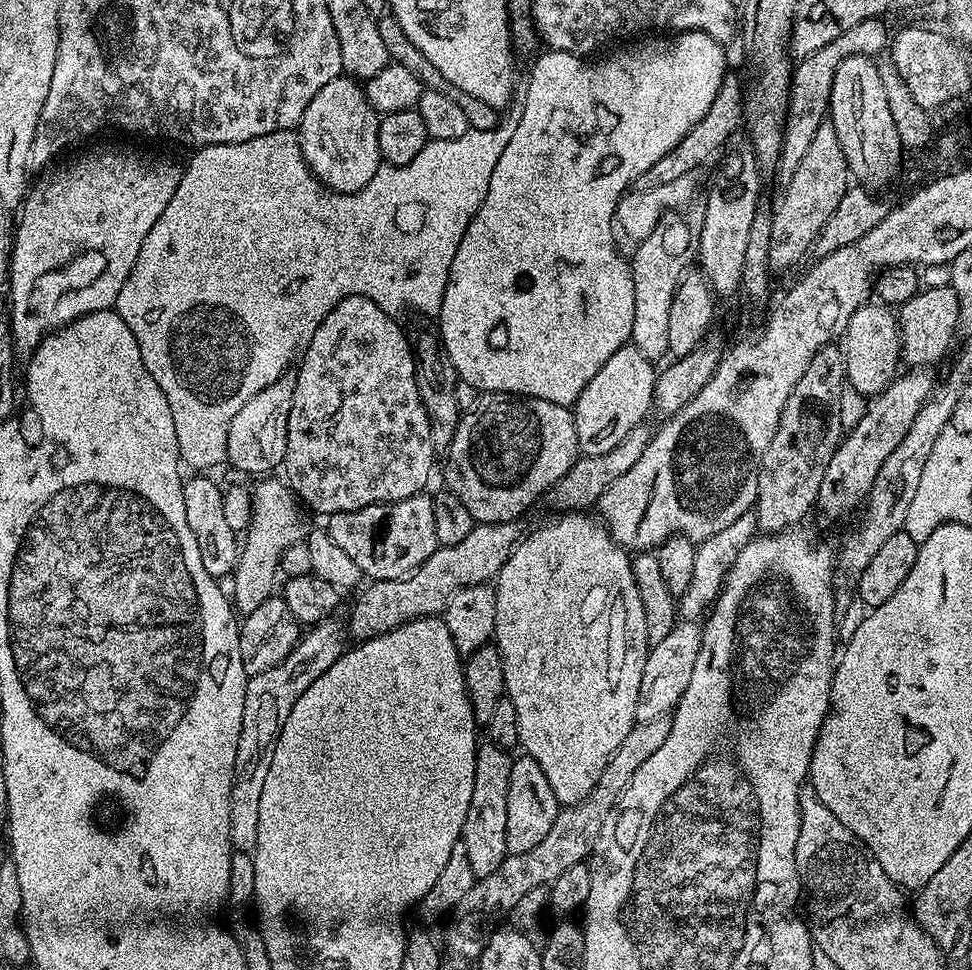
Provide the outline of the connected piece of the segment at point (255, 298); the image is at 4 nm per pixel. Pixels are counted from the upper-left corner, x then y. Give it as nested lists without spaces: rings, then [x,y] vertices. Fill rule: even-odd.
[[[497,126],[490,130],[469,128],[466,134],[462,134],[462,138],[454,138],[453,140],[429,139],[428,144],[422,146],[418,158],[414,158],[414,162],[409,164],[381,163],[380,169],[374,174],[374,178],[370,178],[370,182],[366,182],[366,186],[362,186],[362,190],[357,192],[334,192],[325,184],[321,184],[319,178],[308,169],[308,163],[305,162],[300,149],[300,137],[292,130],[275,132],[274,134],[262,134],[258,138],[250,138],[246,142],[238,142],[237,144],[211,144],[205,148],[195,149],[189,155],[192,157],[189,158],[188,165],[186,163],[183,165],[180,180],[176,183],[176,189],[174,190],[174,198],[170,198],[166,210],[162,210],[162,218],[158,218],[158,222],[154,222],[154,226],[150,226],[150,234],[146,234],[146,242],[142,242],[142,250],[138,250],[138,262],[134,262],[134,270],[130,270],[130,278],[126,278],[126,286],[122,286],[114,305],[114,310],[122,318],[122,322],[126,322],[126,326],[130,326],[130,334],[134,334],[134,338],[138,342],[138,350],[142,350],[142,362],[146,362],[146,370],[150,370],[154,382],[158,382],[158,386],[162,386],[162,394],[166,394],[166,402],[170,402],[170,414],[174,418],[174,434],[178,438],[181,461],[187,467],[189,464],[192,470],[212,470],[208,468],[214,467],[215,464],[221,463],[223,465],[227,461],[228,431],[234,414],[238,414],[238,410],[242,410],[242,406],[246,406],[246,402],[250,402],[250,398],[254,398],[254,394],[258,394],[258,390],[266,390],[266,386],[278,382],[280,377],[289,371],[288,363],[292,359],[292,363],[297,359],[298,353],[303,349],[304,345],[310,342],[314,330],[318,330],[318,326],[326,318],[326,314],[330,314],[330,310],[334,310],[334,306],[338,306],[338,302],[342,302],[342,298],[365,296],[373,300],[383,312],[388,313],[393,318],[399,317],[399,312],[404,312],[407,308],[413,308],[414,311],[421,312],[424,316],[435,317],[442,306],[442,298],[448,281],[448,271],[454,262],[454,254],[458,254],[458,242],[462,242],[462,234],[466,234],[474,214],[482,206],[482,202],[486,198],[486,190],[490,190],[490,174],[494,174],[494,166],[498,166],[498,158],[502,158],[502,150],[506,150],[506,142],[510,142],[511,137],[511,127]]]

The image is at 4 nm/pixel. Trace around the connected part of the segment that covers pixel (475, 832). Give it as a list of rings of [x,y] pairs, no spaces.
[[[491,742],[481,743],[476,749],[474,794],[470,794],[470,810],[466,810],[460,843],[466,846],[470,870],[474,870],[477,878],[494,874],[510,854],[506,846],[506,790],[513,757],[508,755],[505,749]]]

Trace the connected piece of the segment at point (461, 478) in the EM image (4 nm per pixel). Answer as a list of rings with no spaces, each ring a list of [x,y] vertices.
[[[486,392],[479,397],[479,410],[468,410],[461,415],[460,421],[457,422],[457,429],[454,430],[450,443],[447,445],[448,465],[444,468],[444,480],[447,491],[453,492],[455,496],[462,502],[462,506],[466,506],[470,510],[473,521],[476,524],[511,524],[519,521],[520,515],[535,502],[536,499],[543,497],[548,489],[560,481],[570,470],[570,466],[574,466],[576,457],[581,455],[578,446],[578,434],[576,433],[576,418],[571,407],[563,404],[555,404],[554,402],[546,402],[542,398],[534,398],[533,396],[518,396],[514,392]]]

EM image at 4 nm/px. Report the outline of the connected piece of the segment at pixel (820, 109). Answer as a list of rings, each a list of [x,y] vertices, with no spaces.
[[[877,18],[875,20],[864,20],[858,26],[846,30],[834,42],[822,46],[814,54],[799,61],[792,69],[792,82],[788,86],[788,116],[784,119],[784,137],[780,147],[780,162],[774,173],[775,179],[780,179],[781,185],[790,182],[794,170],[798,170],[798,162],[802,162],[810,142],[814,139],[818,126],[822,126],[830,116],[830,105],[832,103],[832,87],[834,86],[834,74],[836,65],[841,64],[851,56],[879,57],[879,52],[885,51],[890,40],[890,32],[884,29],[885,21]]]

